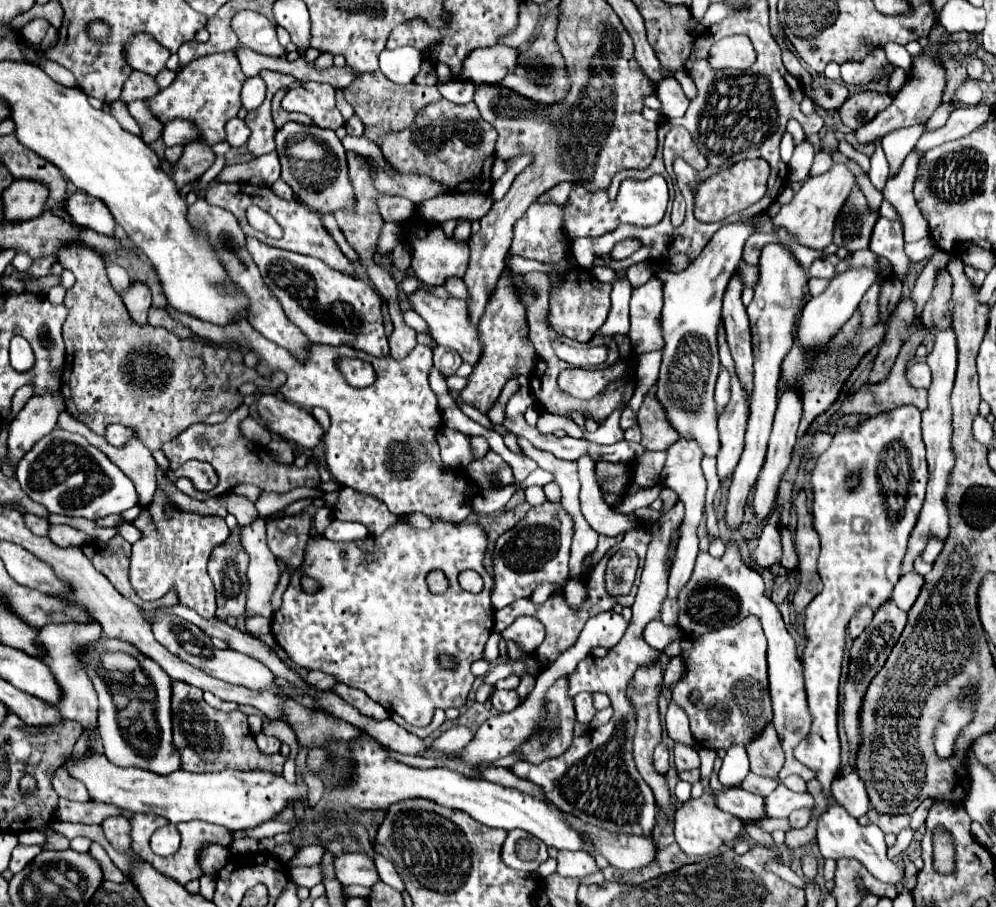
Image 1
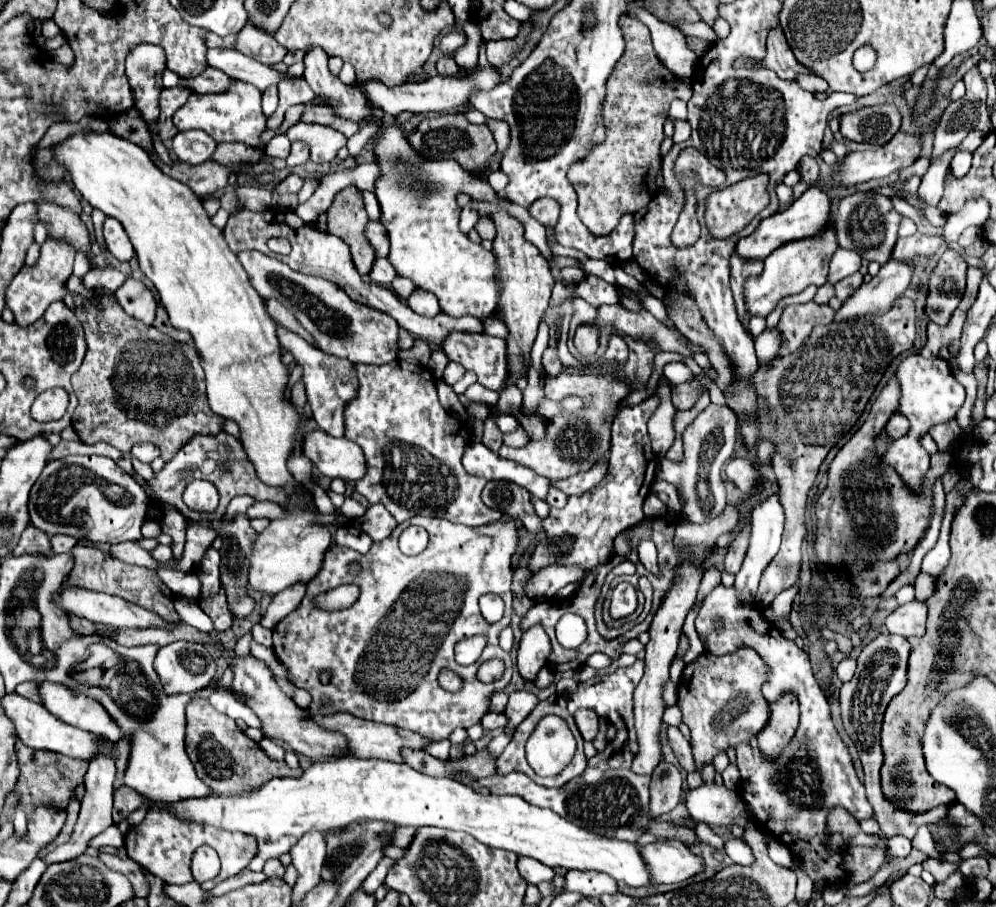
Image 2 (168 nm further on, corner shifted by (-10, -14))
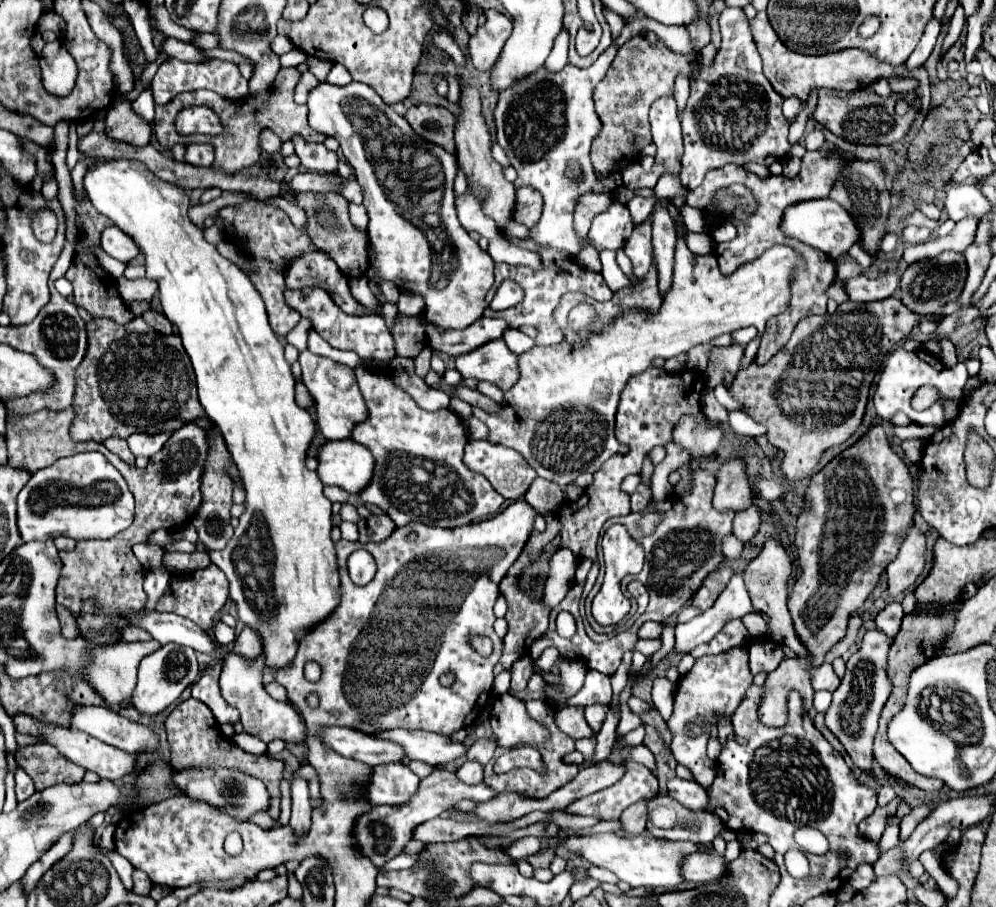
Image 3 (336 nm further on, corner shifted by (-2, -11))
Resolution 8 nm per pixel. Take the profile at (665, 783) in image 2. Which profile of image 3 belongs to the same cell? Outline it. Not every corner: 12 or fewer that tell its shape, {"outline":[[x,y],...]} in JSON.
{"outline":[[646,800],[622,812],[620,822],[628,834],[646,830]]}

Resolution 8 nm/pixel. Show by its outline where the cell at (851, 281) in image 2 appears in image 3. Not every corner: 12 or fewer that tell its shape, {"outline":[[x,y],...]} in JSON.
{"outline":[[858,274],[844,280],[852,302],[888,298],[898,288],[898,276],[880,278]]}

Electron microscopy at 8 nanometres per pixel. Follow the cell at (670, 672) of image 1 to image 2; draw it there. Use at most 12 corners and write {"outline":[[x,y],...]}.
{"outline":[[678,705],[664,711],[666,725],[680,725],[682,713]]}

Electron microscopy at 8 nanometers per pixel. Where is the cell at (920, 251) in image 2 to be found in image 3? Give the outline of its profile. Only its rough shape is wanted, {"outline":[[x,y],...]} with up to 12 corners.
{"outline":[[908,226],[902,232],[906,244],[918,244],[928,240],[930,230]]}

